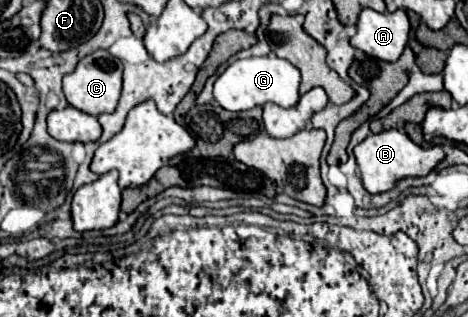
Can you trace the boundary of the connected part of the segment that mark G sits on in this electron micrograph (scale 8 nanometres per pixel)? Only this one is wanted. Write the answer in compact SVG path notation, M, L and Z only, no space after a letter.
M270 52L270 56L262 58L246 58L232 62L216 80L214 84L214 98L216 102L230 112L242 112L250 110L254 106L264 106L266 102L278 104L282 108L292 108L298 104L300 84L300 72L296 66L292 66L288 60L280 60L276 54Z

